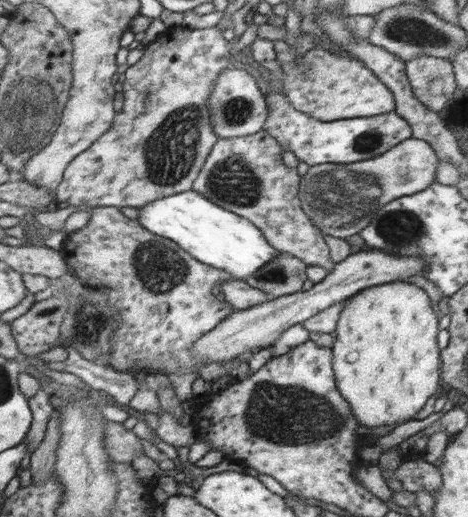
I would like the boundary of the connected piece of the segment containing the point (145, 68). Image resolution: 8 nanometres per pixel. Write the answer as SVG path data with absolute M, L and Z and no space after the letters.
M218 26L190 30L177 27L166 30L146 45L142 57L127 68L121 82L125 94L124 109L113 126L86 152L68 165L63 184L56 191L57 201L66 206L142 209L154 201L194 189L212 148L219 140L211 122L209 100L219 75L231 67L231 42Z

